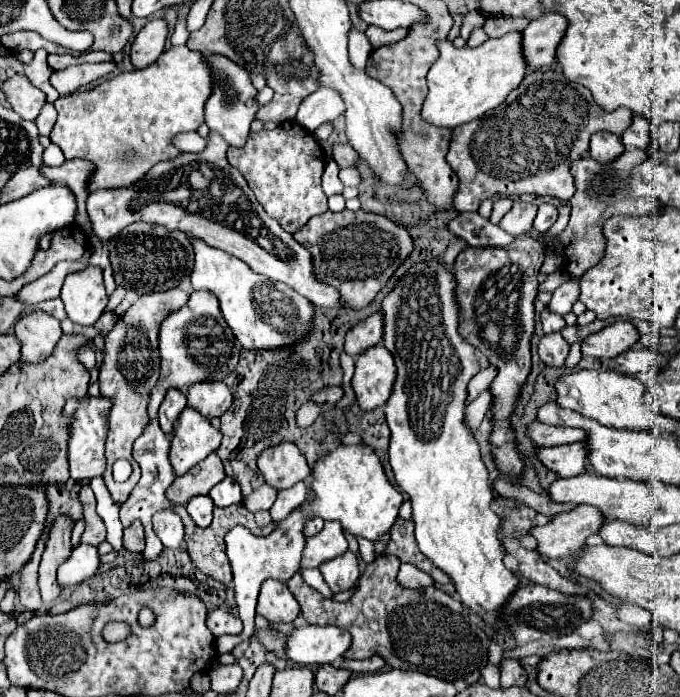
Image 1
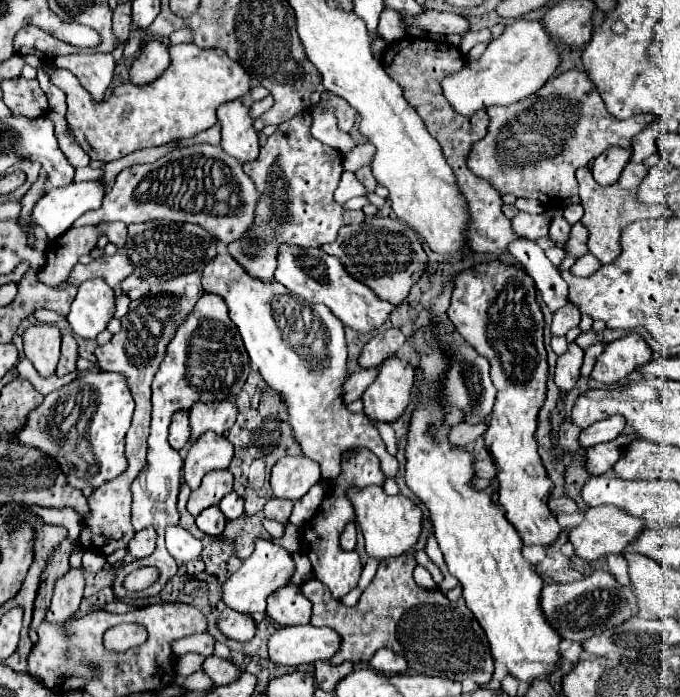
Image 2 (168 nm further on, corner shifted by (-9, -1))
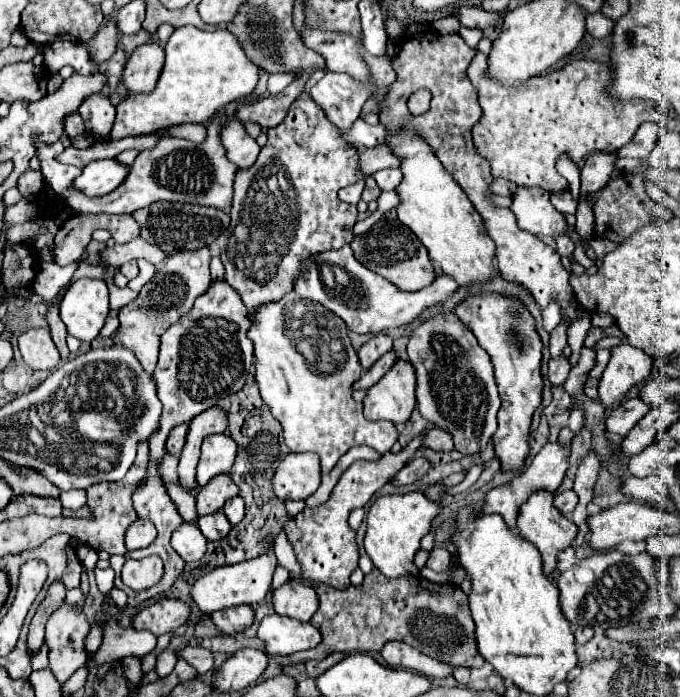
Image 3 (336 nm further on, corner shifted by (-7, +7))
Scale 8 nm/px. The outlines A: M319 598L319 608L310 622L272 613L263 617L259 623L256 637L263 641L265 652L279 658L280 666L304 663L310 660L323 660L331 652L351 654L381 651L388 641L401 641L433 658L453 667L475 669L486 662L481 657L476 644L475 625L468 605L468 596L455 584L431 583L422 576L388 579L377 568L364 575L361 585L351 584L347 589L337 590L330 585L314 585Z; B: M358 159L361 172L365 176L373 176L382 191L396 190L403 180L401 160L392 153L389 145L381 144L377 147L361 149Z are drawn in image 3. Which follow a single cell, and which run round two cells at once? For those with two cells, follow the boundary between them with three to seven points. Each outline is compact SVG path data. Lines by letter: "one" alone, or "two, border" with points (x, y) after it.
A: two, border (310, 621), (321, 634), (319, 643), (312, 648), (278, 657)
B: two, border (399, 168), (381, 168), (373, 175)

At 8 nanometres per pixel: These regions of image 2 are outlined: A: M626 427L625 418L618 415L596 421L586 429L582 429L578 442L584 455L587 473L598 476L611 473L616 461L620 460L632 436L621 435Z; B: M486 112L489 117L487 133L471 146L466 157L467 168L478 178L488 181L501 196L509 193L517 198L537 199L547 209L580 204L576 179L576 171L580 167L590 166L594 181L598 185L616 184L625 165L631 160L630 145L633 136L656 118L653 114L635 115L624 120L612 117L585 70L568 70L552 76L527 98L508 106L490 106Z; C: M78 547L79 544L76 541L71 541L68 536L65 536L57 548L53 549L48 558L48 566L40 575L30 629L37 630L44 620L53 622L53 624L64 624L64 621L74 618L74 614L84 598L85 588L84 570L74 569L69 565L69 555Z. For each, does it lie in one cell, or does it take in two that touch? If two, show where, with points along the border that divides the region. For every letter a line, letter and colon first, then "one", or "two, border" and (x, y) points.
A: two, border (621, 435), (611, 440), (585, 447), (582, 450)
B: two, border (629, 148), (616, 144), (609, 146), (590, 165)
C: two, border (70, 567), (53, 585), (45, 619)

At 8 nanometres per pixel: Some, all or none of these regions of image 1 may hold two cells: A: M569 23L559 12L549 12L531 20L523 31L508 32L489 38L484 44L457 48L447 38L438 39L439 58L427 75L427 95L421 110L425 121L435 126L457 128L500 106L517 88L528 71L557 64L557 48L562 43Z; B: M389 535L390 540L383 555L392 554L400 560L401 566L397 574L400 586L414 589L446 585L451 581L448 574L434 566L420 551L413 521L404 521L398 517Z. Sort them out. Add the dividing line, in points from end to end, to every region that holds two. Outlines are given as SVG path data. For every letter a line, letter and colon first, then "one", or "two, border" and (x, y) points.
A: two, border (521, 32), (522, 52), (528, 70)
B: two, border (401, 563), (405, 562), (417, 567), (425, 572), (436, 584)

